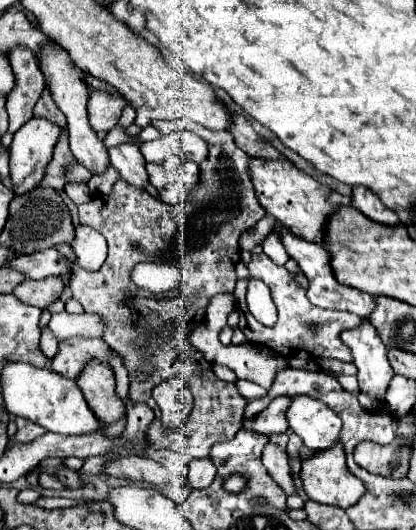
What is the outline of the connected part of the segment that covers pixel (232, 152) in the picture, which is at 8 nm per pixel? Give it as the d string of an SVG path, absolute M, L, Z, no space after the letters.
M187 121L185 129L201 135L209 143L209 157L201 163L199 187L187 195L183 203L167 205L151 197L147 191L135 191L135 187L127 187L127 183L117 181L109 195L99 195L89 203L79 205L81 225L99 231L107 241L107 259L101 269L93 273L81 269L71 246L63 244L56 247L71 262L73 299L77 299L85 311L105 317L107 329L103 341L123 357L127 367L131 367L131 363L127 363L127 353L131 359L131 351L135 349L141 333L139 323L135 323L137 313L131 309L131 305L127 305L127 299L131 299L131 295L153 297L131 281L131 269L139 261L179 265L185 271L181 291L189 295L183 331L193 331L203 323L211 297L231 293L235 289L239 235L265 215L265 209L255 199L255 191L251 187L247 171L249 155L235 145L233 135L229 131L211 131L191 121Z

